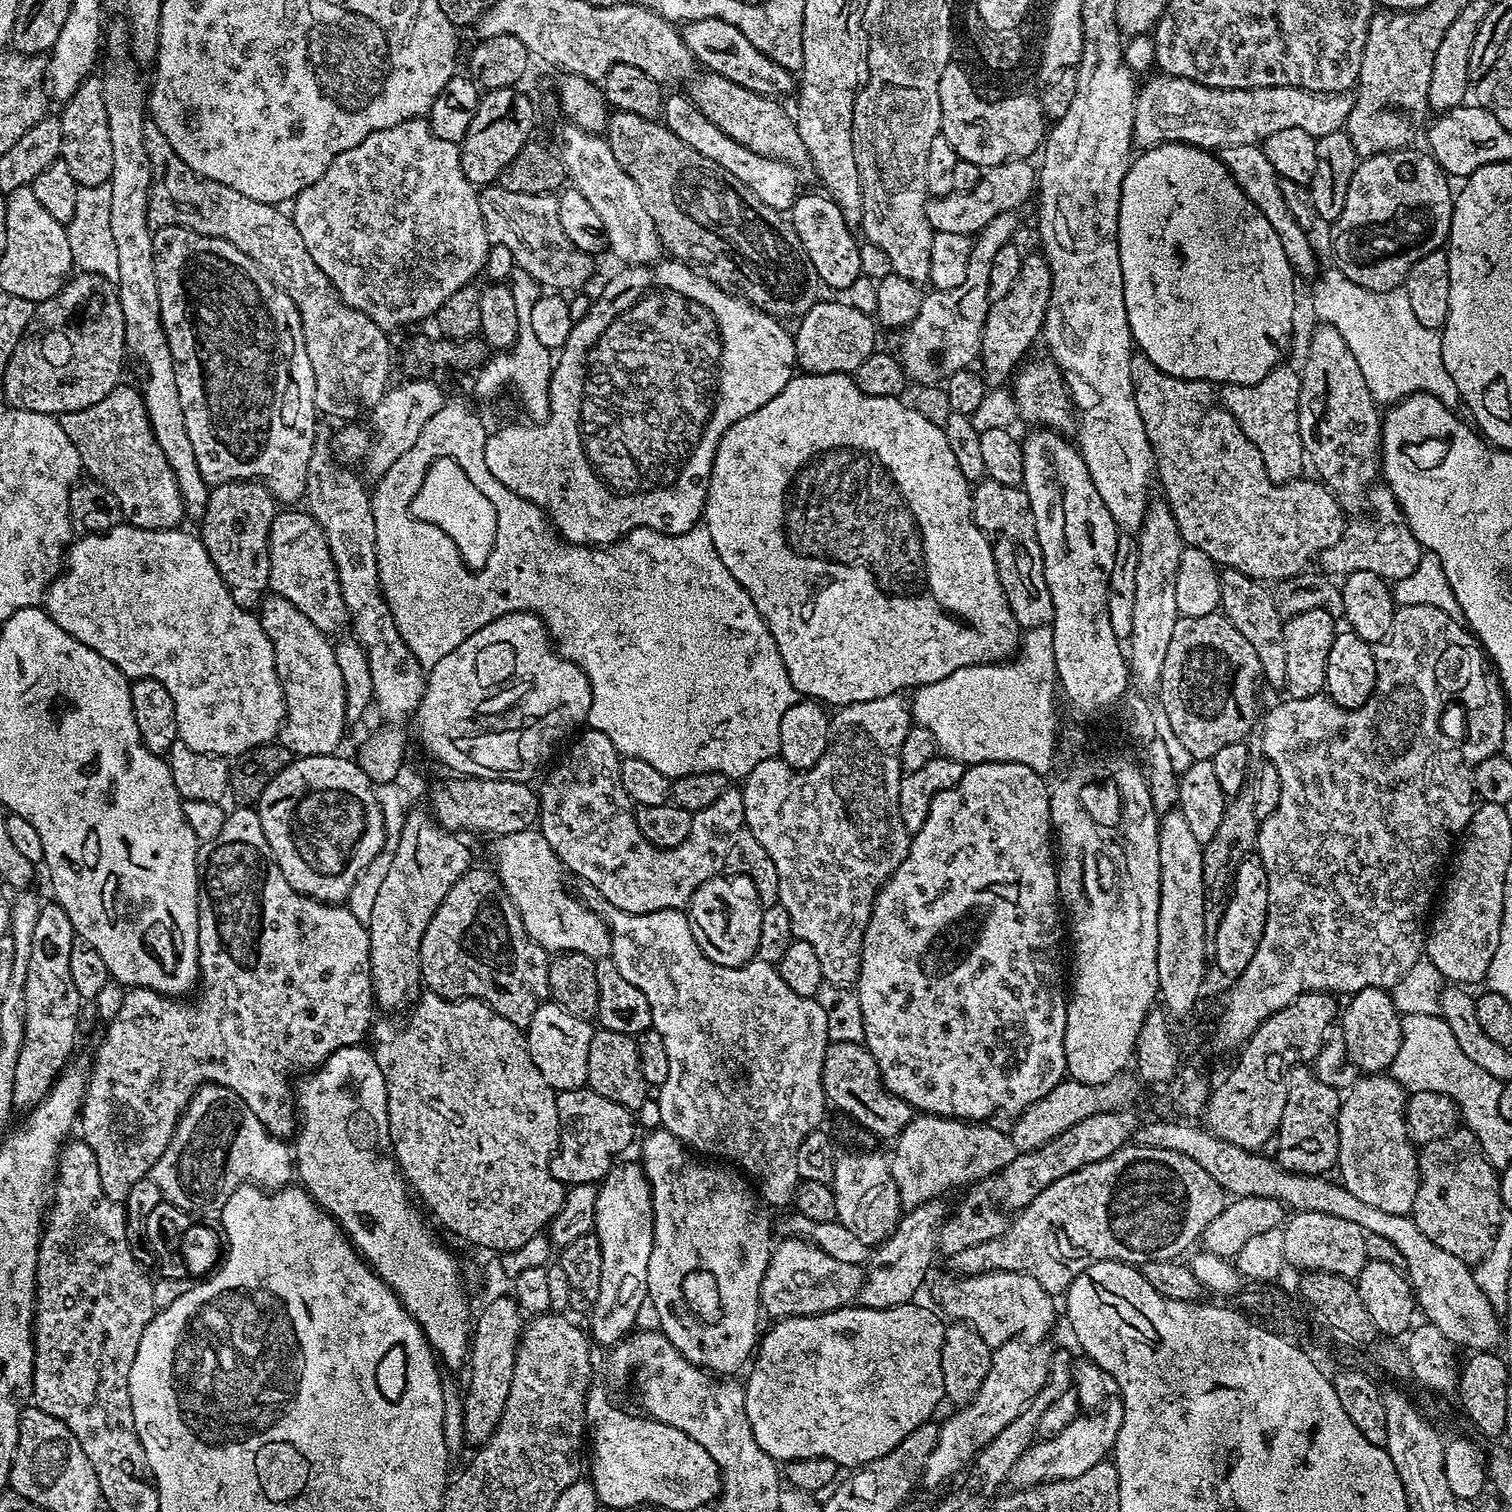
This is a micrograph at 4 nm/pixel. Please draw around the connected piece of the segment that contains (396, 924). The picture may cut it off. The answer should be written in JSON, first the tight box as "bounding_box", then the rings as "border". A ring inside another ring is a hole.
{"bounding_box":[366,811,474,1012],"border":[[[409,811],[402,826],[397,846],[391,851],[390,867],[379,887],[374,899],[370,922],[366,925],[370,938],[371,982],[375,1005],[384,1012],[392,1012],[392,1000],[407,994],[409,997],[414,984],[422,984],[421,974],[421,942],[430,924],[435,910],[442,904],[442,899],[450,892],[450,888],[468,872],[474,860],[466,845],[460,841],[459,835],[447,828],[441,828],[427,811]]]}

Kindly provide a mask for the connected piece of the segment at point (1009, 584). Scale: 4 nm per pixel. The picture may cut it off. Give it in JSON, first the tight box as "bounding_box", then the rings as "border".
{"bounding_box":[972,478,1054,630],"border":[[[989,478],[979,481],[972,488],[972,517],[986,542],[990,542],[998,582],[1006,594],[1006,602],[1017,625],[1024,630],[1040,630],[1043,624],[1044,627],[1051,625],[1054,602],[1046,586],[1044,559],[1038,546],[1030,498],[1023,487],[1003,485]]]}

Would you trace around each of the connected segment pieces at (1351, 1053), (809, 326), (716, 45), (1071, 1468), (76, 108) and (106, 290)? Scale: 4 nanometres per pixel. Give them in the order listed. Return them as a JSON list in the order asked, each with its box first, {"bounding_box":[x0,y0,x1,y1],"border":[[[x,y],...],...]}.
[{"bounding_box":[1338,987,1401,1074],"border":[[[1366,987],[1353,993],[1348,1006],[1341,1011],[1338,1024],[1346,1042],[1348,1060],[1364,1074],[1387,1071],[1401,1048],[1401,1015],[1387,989]]]},{"bounding_box":[794,298,878,376],"border":[[[827,298],[821,299],[806,315],[799,317],[797,324],[800,325],[794,328],[797,365],[813,376],[835,372],[855,373],[856,368],[862,366],[862,362],[866,362],[866,358],[870,358],[870,354],[878,348],[878,328],[873,317],[869,316],[860,308],[835,304]]]},{"bounding_box":[679,18,794,98],"border":[[[702,18],[689,20],[679,29],[682,42],[686,42],[686,50],[690,50],[693,61],[701,69],[718,74],[722,78],[730,78],[738,86],[746,86],[746,90],[754,90],[763,96],[784,98],[788,91],[793,91],[794,76],[787,72],[778,62],[774,62],[742,30],[730,26],[730,22],[722,22],[718,18]]]},{"bounding_box":[1010,1398,1124,1489],"border":[[[1108,1398],[1095,1414],[1077,1416],[1062,1434],[1041,1439],[1032,1445],[1014,1466],[1010,1480],[1017,1489],[1032,1488],[1035,1484],[1049,1484],[1055,1480],[1078,1478],[1078,1474],[1086,1474],[1090,1466],[1105,1463],[1104,1456],[1113,1451],[1118,1438],[1118,1430],[1122,1430],[1124,1417],[1124,1401],[1119,1398]]]},{"bounding_box":[58,79,114,187],"border":[[[81,79],[72,95],[63,101],[61,112],[58,112],[62,132],[62,144],[60,146],[60,159],[70,166],[70,174],[74,174],[76,183],[81,187],[98,186],[109,183],[114,170],[114,146],[110,146],[110,122],[106,118],[106,102],[104,101],[104,86],[99,79]]]},{"bounding_box":[2,271,126,416],"border":[[[77,271],[64,281],[64,285],[53,297],[36,304],[36,312],[26,326],[18,346],[14,346],[14,354],[10,354],[10,362],[2,377],[3,399],[9,405],[47,416],[94,406],[94,402],[102,402],[102,398],[106,398],[106,394],[110,394],[121,383],[120,363],[124,356],[126,360],[119,291],[112,282],[98,273]]]}]

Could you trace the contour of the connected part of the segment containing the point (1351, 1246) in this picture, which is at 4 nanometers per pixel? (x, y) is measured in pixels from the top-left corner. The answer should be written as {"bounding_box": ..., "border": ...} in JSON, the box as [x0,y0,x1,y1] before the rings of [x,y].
{"bounding_box":[1283,1212,1368,1280],"border":[[[1296,1212],[1283,1225],[1284,1258],[1289,1265],[1300,1268],[1301,1273],[1329,1272],[1355,1280],[1364,1265],[1368,1263],[1366,1254],[1366,1235],[1363,1228],[1354,1222],[1346,1222],[1346,1218],[1334,1218],[1334,1214],[1318,1214],[1317,1212]]]}

